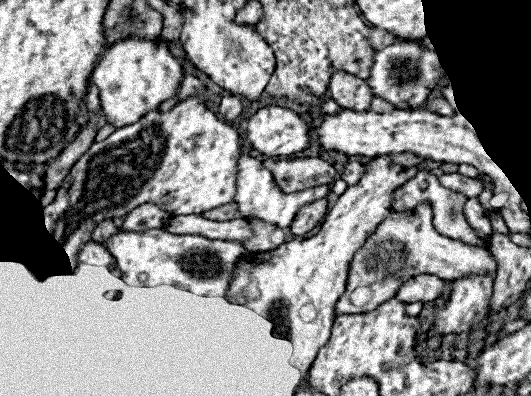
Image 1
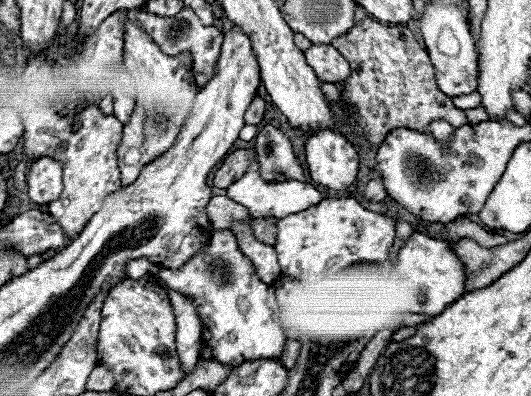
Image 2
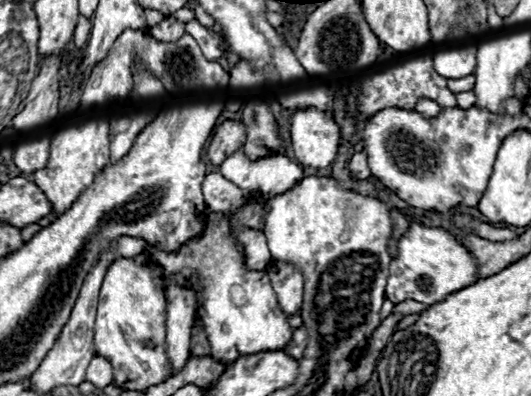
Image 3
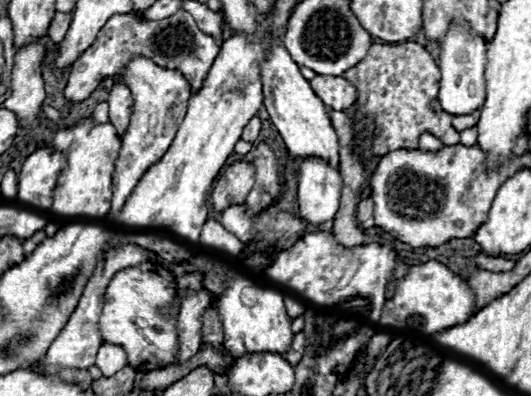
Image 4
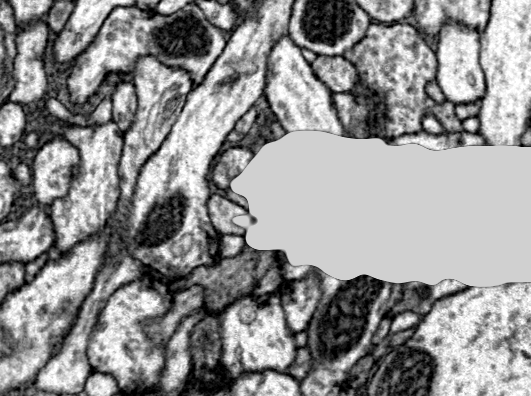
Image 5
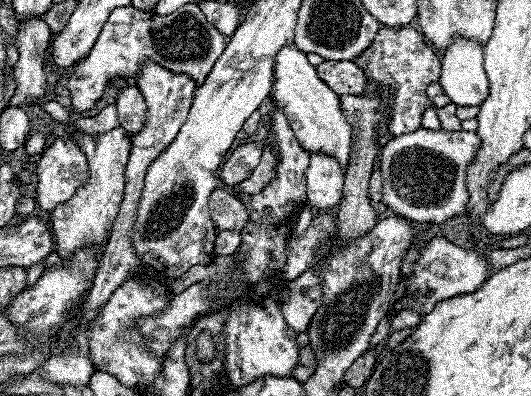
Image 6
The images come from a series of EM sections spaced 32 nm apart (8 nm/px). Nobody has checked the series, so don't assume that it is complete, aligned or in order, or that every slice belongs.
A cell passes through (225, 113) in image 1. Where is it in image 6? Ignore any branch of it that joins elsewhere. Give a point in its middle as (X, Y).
(376, 186)

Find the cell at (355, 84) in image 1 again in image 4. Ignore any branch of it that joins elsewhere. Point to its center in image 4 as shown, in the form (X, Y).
(335, 93)

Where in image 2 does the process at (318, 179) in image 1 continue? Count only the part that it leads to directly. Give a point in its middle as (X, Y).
(278, 164)

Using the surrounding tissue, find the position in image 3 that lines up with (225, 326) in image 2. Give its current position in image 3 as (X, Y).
(219, 315)

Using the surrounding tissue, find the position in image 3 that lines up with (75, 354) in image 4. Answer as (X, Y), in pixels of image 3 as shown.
(67, 366)

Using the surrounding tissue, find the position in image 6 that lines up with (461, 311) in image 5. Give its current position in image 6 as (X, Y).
(464, 313)

